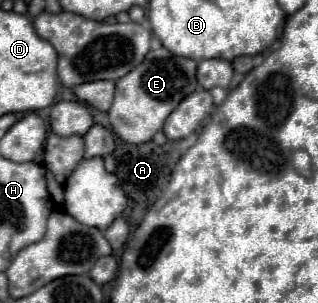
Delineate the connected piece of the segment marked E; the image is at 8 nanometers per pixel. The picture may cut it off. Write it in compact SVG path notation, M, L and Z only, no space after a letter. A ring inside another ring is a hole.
M166 47L150 51L140 67L134 67L124 79L116 81L114 103L108 111L114 133L126 143L140 145L150 141L164 125L166 117L178 107L178 103L196 89L196 61L178 57Z

